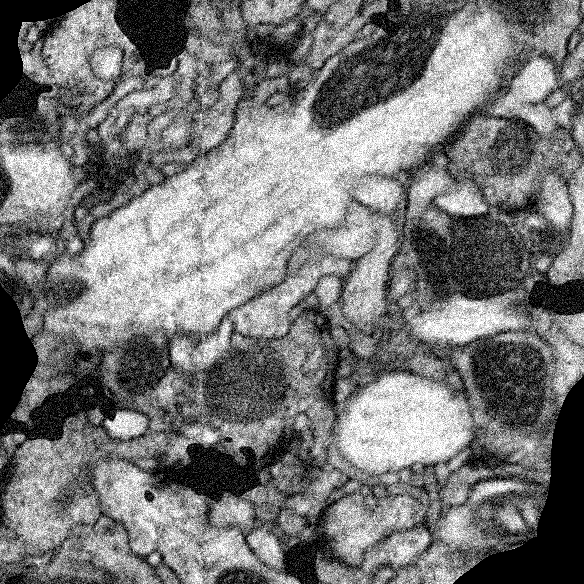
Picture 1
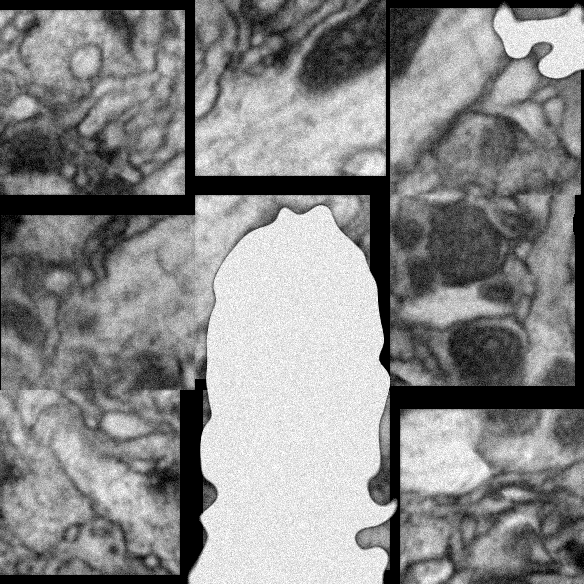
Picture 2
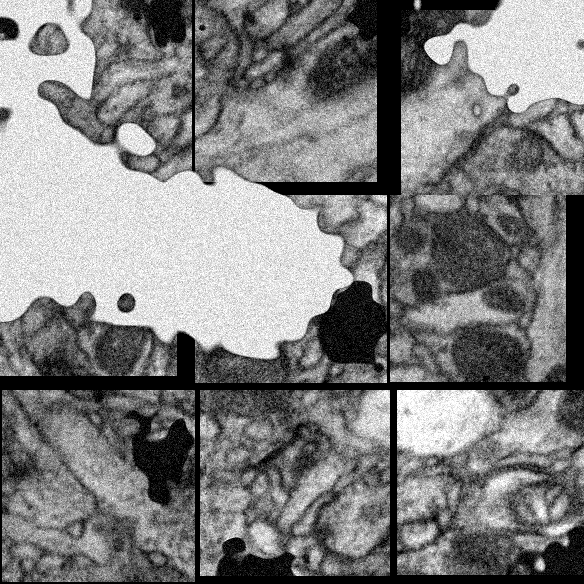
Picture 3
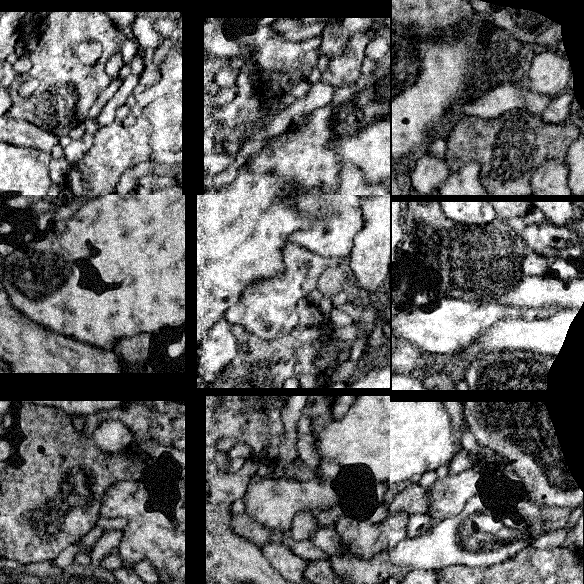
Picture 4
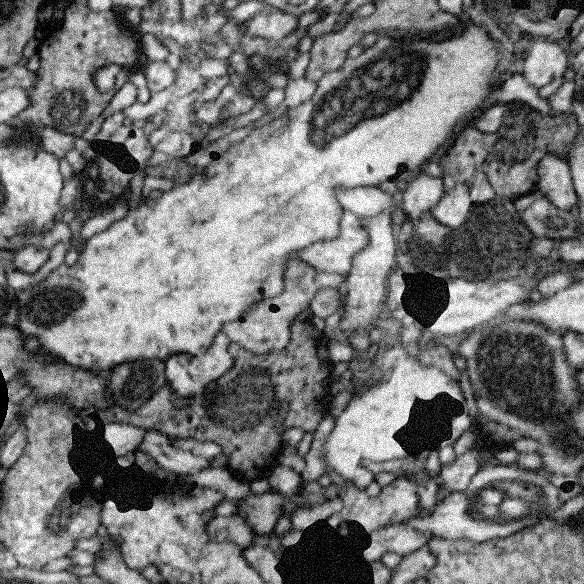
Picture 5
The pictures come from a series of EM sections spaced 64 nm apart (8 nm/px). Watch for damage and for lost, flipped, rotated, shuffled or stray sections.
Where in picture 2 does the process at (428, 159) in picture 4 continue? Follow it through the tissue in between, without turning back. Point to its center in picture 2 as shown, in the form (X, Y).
(413, 185)

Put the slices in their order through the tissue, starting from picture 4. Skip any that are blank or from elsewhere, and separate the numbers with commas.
4, 5, 1, 2, 3

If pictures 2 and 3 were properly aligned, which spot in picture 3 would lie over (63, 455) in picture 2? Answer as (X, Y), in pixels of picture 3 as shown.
(67, 452)

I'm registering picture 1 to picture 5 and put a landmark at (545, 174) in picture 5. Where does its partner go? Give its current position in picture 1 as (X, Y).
(541, 188)

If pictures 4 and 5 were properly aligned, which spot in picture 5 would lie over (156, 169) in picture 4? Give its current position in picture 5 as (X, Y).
(165, 171)

